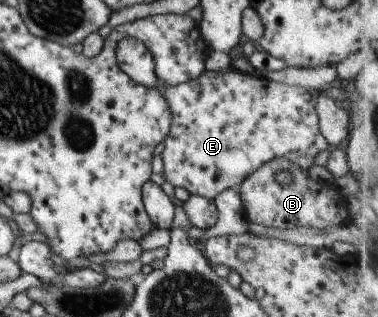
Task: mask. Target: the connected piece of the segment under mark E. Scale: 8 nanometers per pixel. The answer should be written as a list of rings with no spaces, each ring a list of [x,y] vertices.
[[[122,38],[116,44],[115,54],[120,72],[134,84],[144,88],[152,88],[156,84],[156,88],[164,92],[170,112],[170,129],[162,140],[162,174],[172,187],[183,188],[189,195],[214,200],[222,190],[237,189],[242,180],[250,178],[250,174],[272,158],[286,158],[305,171],[313,164],[314,156],[327,147],[326,139],[318,128],[314,93],[305,88],[275,84],[265,78],[239,72],[231,66],[218,72],[204,71],[196,80],[183,84],[164,86],[156,80],[152,56],[140,40]]]

